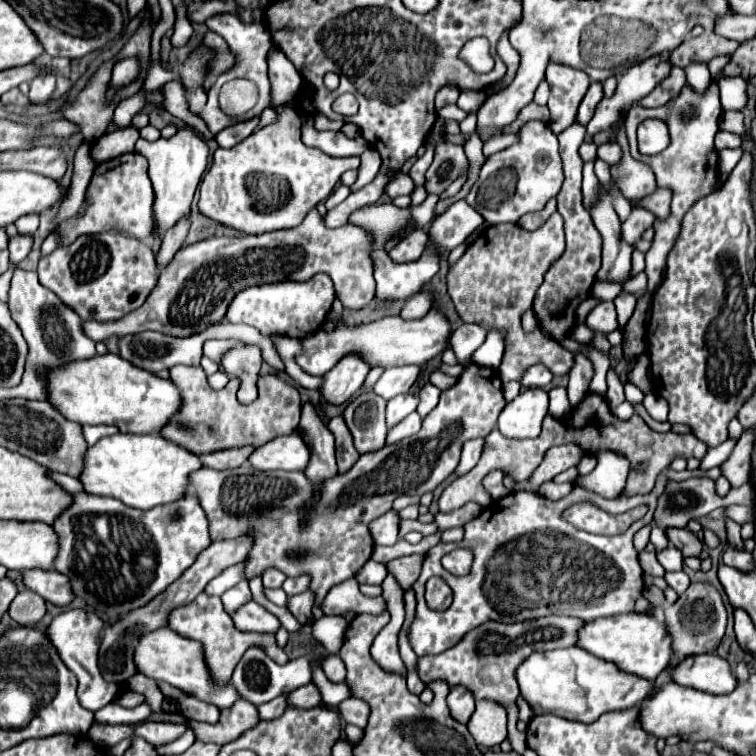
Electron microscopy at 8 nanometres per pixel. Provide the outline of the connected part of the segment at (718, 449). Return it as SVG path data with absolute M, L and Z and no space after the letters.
M725 440L723 444L711 448L707 452L707 456L701 460L701 468L707 470L707 468L713 468L713 466L721 466L727 460L727 456L731 454L733 446L735 446L735 440Z

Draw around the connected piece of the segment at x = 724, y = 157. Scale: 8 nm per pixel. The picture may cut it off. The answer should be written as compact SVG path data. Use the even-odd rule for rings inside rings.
M737 148L737 150L721 150L717 154L719 154L719 170L729 174L735 168L735 164L741 160L743 150L741 148Z

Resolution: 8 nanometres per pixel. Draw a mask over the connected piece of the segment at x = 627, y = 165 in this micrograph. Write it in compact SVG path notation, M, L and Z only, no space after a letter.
M621 124L617 130L617 142L623 150L623 156L615 166L611 166L611 178L613 182L617 182L621 194L629 200L639 200L655 192L657 184L655 184L653 170L629 154L629 140L625 134L625 124Z

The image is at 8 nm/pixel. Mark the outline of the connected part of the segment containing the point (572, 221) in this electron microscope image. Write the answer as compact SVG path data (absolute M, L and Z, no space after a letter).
M577 122L571 124L563 134L559 134L559 152L563 160L563 174L565 182L557 194L557 212L565 220L565 236L567 236L567 246L561 258L557 258L551 268L545 274L543 284L537 288L535 300L533 300L533 312L539 320L539 326L545 336L553 340L563 340L569 336L573 326L577 324L577 306L589 296L591 286L595 282L597 270L601 266L601 242L599 242L599 232L595 230L591 216L587 214L583 206L583 194L581 194L581 166L583 160L579 158L579 146L585 138L585 126L579 126Z

